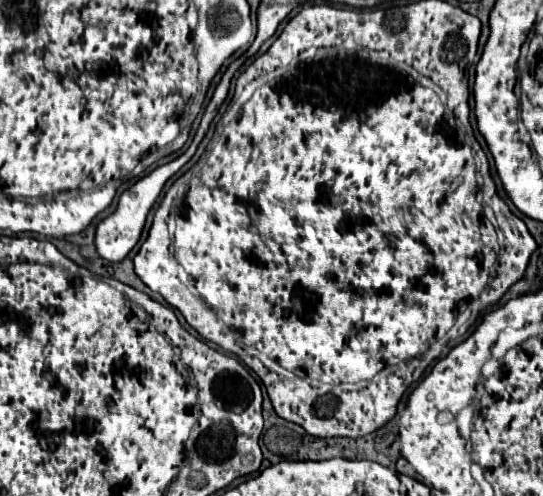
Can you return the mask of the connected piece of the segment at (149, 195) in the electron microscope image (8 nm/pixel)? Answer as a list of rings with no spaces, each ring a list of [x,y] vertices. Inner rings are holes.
[[[198,127],[193,141],[184,155],[180,155],[178,159],[174,159],[174,161],[170,161],[170,163],[166,163],[166,165],[156,167],[150,175],[146,175],[144,179],[136,181],[130,189],[126,189],[126,191],[120,195],[120,201],[118,201],[116,211],[114,211],[110,217],[106,217],[106,219],[98,225],[98,229],[96,229],[96,249],[98,249],[98,255],[100,255],[102,259],[120,263],[120,261],[134,249],[134,245],[140,241],[140,233],[142,233],[142,229],[144,229],[146,215],[148,215],[152,203],[158,199],[164,183],[166,183],[172,175],[176,175],[176,173],[192,159],[192,155],[196,153],[208,129],[209,127]]]

